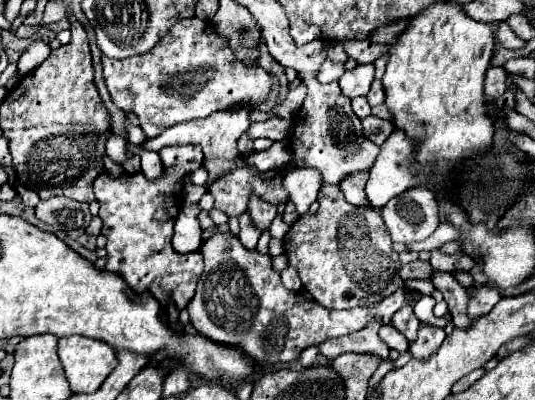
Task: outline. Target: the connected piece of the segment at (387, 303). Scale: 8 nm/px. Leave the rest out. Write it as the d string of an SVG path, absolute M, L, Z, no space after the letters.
M214 231L210 239L202 241L200 253L204 255L206 267L200 277L200 285L186 307L192 327L212 341L240 347L262 367L292 363L306 347L356 333L374 319L390 325L392 313L406 303L406 291L402 287L376 305L364 309L326 309L316 301L308 301L300 291L286 289L280 273L272 267L272 257L258 249L246 249L232 231Z

